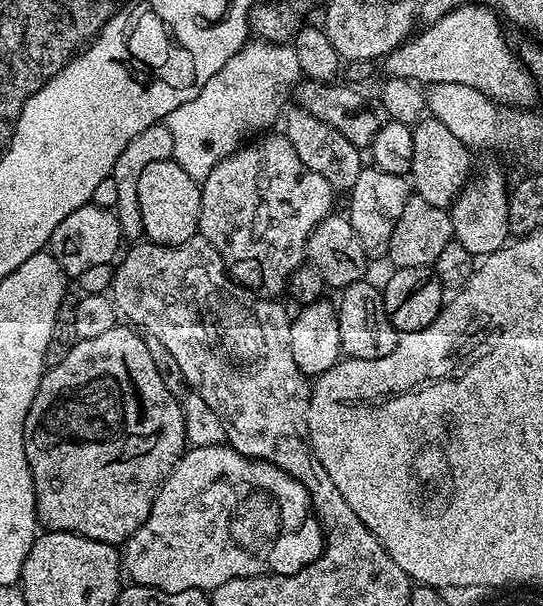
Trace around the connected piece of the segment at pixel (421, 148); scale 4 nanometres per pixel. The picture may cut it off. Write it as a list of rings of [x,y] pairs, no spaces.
[[[432,117],[422,118],[412,130],[415,139],[414,158],[409,169],[412,188],[416,196],[446,210],[452,206],[472,176],[472,150],[470,146],[463,144],[461,139],[456,138],[443,123]]]

